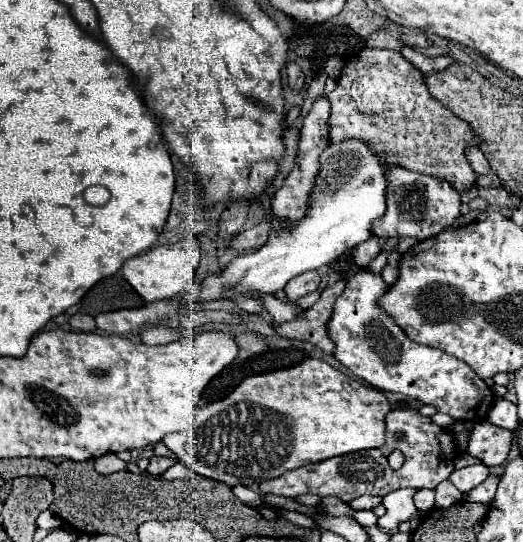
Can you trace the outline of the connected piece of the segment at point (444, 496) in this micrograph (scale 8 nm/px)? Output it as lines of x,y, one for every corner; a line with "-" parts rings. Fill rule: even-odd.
449,479
439,483
439,487
435,487
435,507
439,507
439,509
451,507
461,499
463,499
463,493

